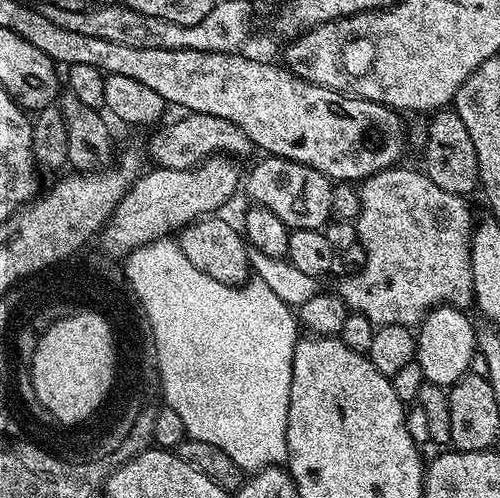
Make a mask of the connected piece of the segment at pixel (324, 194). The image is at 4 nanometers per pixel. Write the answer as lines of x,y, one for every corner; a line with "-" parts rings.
270,156
260,157
260,162
256,164
255,167
252,168
251,171
246,171
245,174
245,190
247,186
247,194
246,197
250,199
254,205
264,206
265,208
269,208
269,212
273,212
273,216
277,216
277,220
281,220
287,226
287,229
292,230
323,230
324,227
328,225
329,219
332,217
331,212
331,187
333,185
332,179
327,178
321,172
317,172
317,168
309,168
305,164
297,164
293,160
285,160
284,158
272,158

